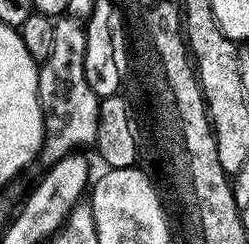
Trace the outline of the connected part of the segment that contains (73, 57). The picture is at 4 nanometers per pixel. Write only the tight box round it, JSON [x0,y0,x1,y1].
[38,18,101,161]

